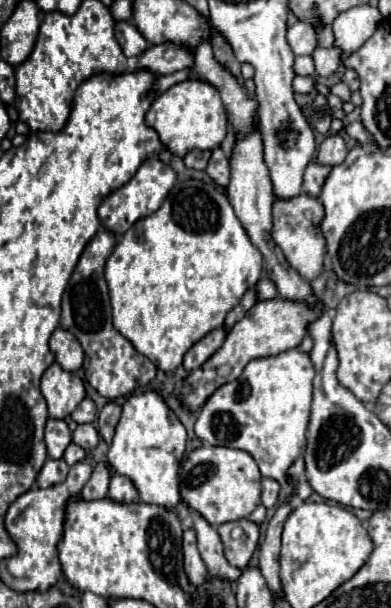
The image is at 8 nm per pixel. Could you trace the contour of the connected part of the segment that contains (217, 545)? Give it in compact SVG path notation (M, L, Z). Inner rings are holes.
M189 509L191 519L193 519L193 531L197 535L197 547L199 553L207 565L207 569L211 571L213 577L223 577L229 581L237 581L239 573L235 567L231 567L223 555L223 543L221 537L217 533L217 529L213 525L209 525L197 511Z

